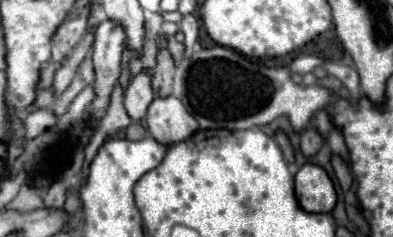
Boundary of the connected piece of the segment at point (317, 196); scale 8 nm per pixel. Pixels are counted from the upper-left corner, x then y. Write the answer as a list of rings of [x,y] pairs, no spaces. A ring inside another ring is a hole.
[[[314,163],[302,165],[296,173],[296,197],[308,213],[330,213],[336,205],[336,191],[328,173]]]

